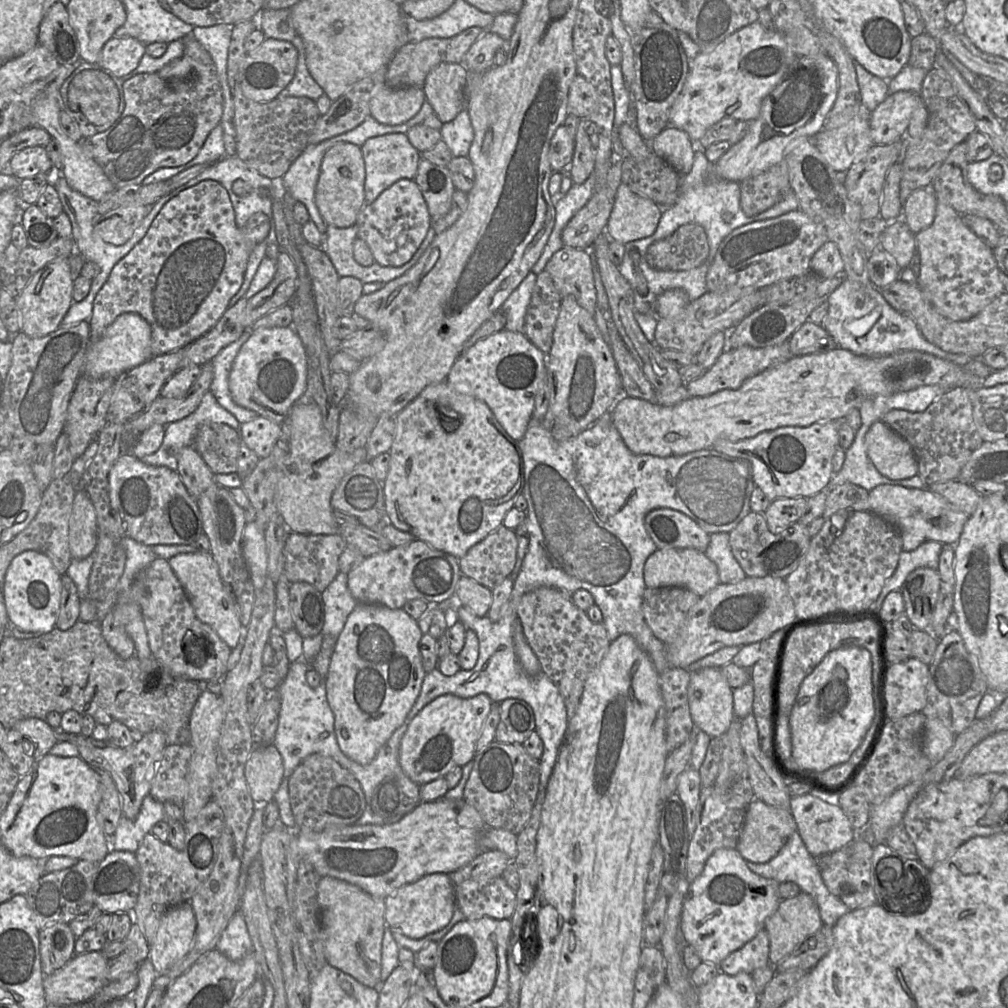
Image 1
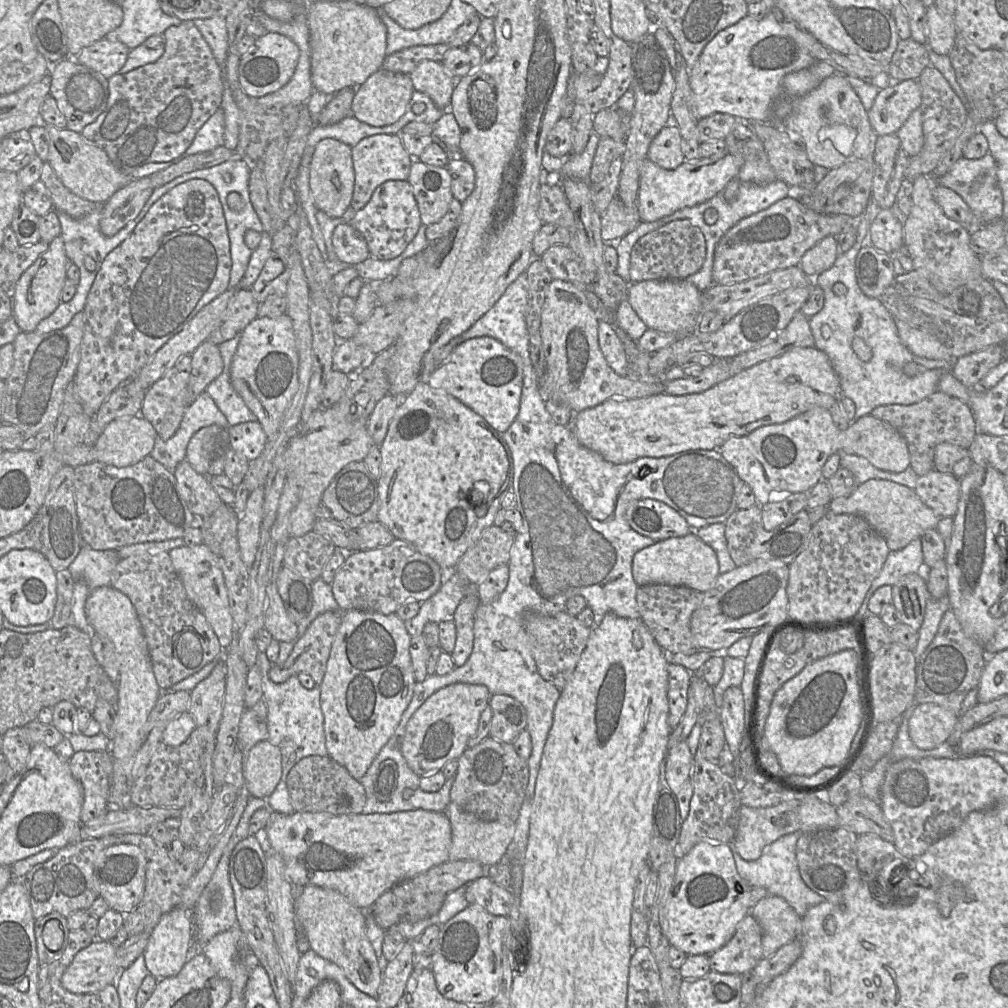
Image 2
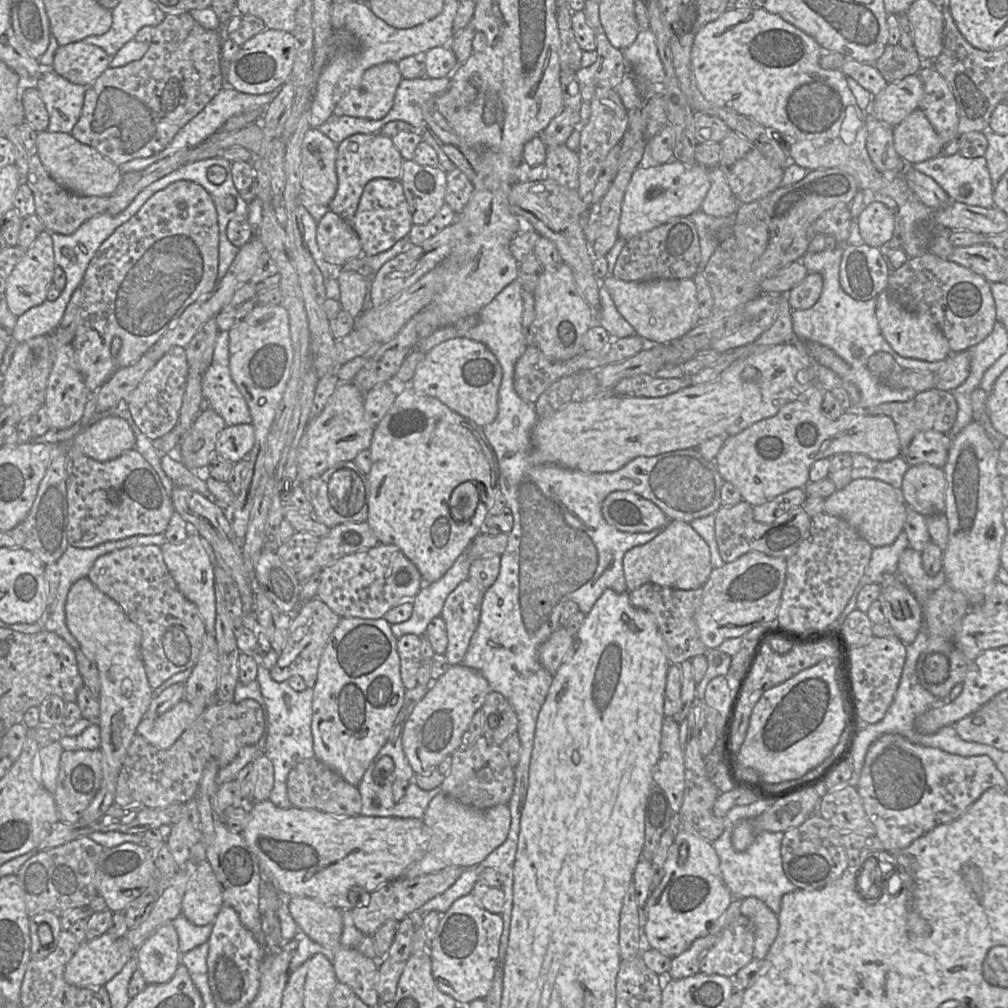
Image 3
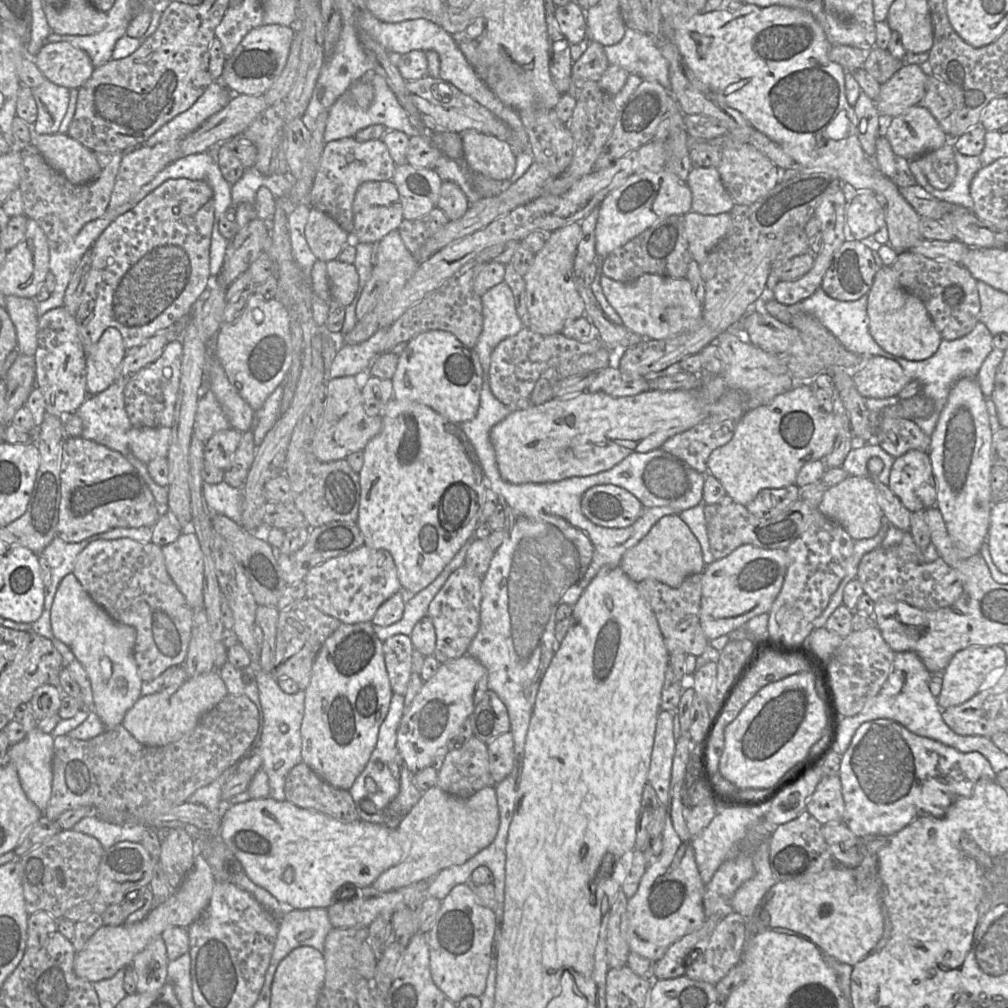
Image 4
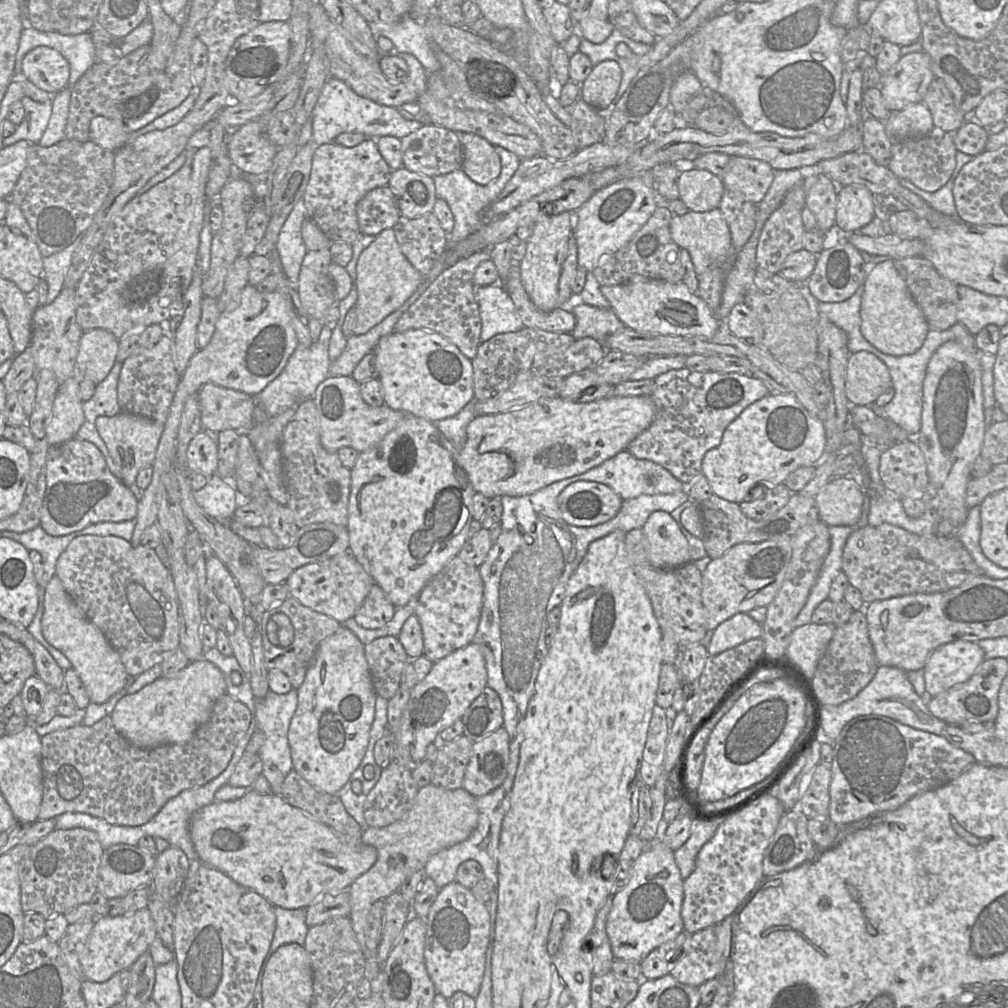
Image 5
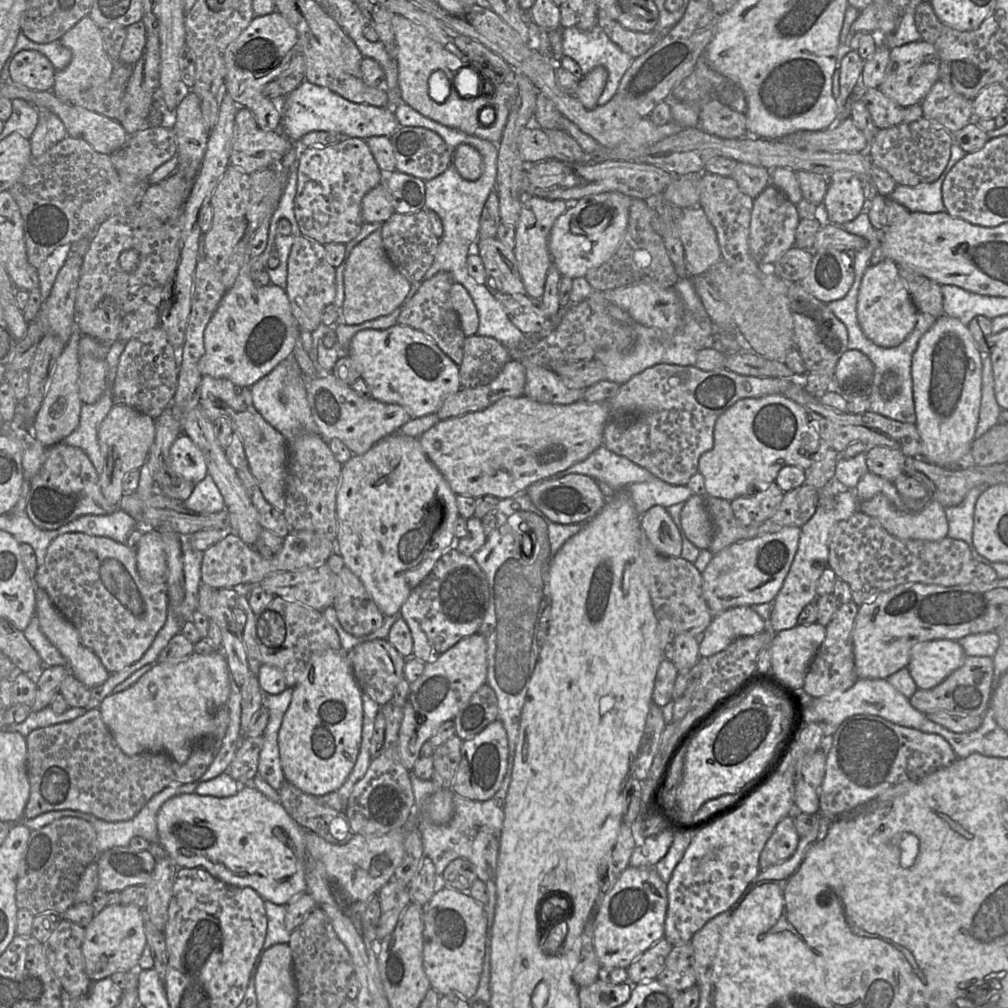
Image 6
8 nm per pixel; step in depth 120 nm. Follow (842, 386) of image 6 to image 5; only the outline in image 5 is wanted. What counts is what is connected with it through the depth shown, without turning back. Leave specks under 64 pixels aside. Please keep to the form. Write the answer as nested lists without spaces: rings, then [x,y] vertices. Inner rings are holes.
[[[868,351],[850,354],[845,392],[851,405],[870,406],[891,387],[889,369],[880,358]]]

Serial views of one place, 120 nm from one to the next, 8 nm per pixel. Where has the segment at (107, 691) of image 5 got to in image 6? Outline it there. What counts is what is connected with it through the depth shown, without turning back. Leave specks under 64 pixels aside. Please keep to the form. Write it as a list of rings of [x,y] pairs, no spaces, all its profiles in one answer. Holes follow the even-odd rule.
[[[36,587],[36,615],[44,636],[58,649],[68,661],[70,672],[89,689],[102,685],[110,676],[110,672],[104,667],[98,656],[85,647],[79,637],[76,628],[54,606],[46,591]]]

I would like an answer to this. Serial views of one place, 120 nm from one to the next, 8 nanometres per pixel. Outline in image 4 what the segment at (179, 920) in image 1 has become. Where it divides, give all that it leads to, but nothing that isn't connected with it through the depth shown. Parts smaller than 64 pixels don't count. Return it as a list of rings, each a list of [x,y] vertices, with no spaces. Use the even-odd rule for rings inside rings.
[[[161,935],[135,955],[131,967],[136,973],[136,993],[153,993],[167,982],[169,960]]]

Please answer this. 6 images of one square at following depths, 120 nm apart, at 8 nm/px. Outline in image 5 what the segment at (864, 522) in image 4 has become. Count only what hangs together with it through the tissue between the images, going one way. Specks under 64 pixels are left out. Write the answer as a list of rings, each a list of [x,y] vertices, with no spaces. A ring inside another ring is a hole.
[[[831,478],[814,498],[820,521],[828,526],[854,526],[862,514],[865,492],[852,478]]]

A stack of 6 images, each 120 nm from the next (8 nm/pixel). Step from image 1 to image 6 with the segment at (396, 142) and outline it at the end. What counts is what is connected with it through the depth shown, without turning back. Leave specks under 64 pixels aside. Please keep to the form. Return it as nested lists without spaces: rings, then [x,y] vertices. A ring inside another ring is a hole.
[[[344,137],[338,143],[326,147],[302,148],[297,161],[297,188],[294,198],[294,212],[302,235],[323,245],[346,244],[361,231],[363,219],[361,203],[371,189],[385,179],[366,140]]]

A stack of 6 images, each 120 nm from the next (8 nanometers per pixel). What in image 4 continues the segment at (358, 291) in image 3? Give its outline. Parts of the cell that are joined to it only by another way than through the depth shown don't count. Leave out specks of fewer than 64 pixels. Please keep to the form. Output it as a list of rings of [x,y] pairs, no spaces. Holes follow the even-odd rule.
[[[339,260],[326,263],[326,271],[331,285],[331,296],[343,307],[352,303],[359,287],[359,275],[353,264]]]

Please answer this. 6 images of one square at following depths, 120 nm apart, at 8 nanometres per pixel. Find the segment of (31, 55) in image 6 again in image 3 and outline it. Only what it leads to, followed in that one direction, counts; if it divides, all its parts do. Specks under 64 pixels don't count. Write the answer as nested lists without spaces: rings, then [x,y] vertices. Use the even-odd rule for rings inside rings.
[[[78,41],[60,45],[50,69],[71,83],[89,86],[110,67],[111,59],[102,48]]]

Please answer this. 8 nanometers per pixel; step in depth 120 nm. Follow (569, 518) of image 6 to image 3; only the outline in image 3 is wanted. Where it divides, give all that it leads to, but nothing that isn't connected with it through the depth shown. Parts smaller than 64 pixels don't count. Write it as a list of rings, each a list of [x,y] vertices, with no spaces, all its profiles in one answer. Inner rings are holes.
[[[613,491],[602,502],[606,522],[618,530],[640,533],[664,528],[670,521],[653,502],[629,491]]]

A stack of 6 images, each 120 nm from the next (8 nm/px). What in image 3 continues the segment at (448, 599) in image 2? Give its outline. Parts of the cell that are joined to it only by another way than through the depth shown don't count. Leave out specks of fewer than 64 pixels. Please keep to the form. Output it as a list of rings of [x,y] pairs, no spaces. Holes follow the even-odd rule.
[[[466,549],[440,579],[431,584],[424,584],[412,599],[413,611],[410,618],[402,623],[391,624],[393,635],[398,639],[406,634],[425,634],[429,622],[440,616],[447,596],[462,581],[469,578],[469,566]]]

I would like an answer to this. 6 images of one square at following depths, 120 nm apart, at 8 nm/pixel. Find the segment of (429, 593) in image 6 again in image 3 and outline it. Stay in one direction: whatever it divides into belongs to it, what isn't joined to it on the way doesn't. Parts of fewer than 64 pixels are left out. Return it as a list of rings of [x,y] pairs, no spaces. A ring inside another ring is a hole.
[[[468,578],[444,602],[440,617],[446,625],[448,644],[444,655],[450,665],[462,663],[480,621],[484,593]]]

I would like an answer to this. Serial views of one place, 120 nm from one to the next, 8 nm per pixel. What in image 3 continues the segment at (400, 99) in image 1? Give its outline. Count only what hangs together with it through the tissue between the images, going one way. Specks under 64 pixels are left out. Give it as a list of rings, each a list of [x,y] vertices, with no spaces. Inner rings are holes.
[[[387,62],[371,67],[361,82],[337,103],[332,116],[382,119],[392,108],[402,79],[397,63]]]

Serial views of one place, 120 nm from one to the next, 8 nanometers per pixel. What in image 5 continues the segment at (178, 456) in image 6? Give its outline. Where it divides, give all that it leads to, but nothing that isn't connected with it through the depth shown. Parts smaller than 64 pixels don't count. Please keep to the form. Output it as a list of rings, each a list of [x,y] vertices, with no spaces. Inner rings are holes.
[[[201,430],[192,438],[187,448],[188,472],[200,473],[211,477],[218,468],[217,433],[209,433]]]

